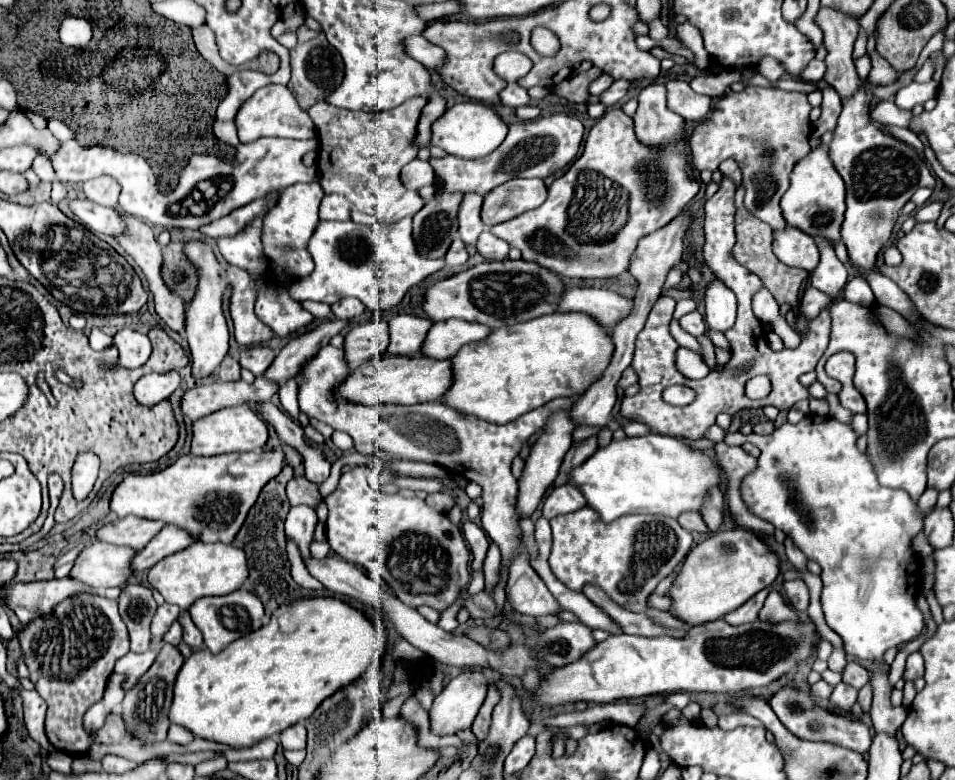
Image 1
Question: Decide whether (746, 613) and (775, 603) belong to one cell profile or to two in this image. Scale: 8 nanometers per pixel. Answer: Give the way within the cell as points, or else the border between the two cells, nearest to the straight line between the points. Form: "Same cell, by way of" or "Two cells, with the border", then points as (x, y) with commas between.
Two cells, with the border (759, 618), (760, 611), (762, 610), (764, 603), (766, 602), (769, 590)

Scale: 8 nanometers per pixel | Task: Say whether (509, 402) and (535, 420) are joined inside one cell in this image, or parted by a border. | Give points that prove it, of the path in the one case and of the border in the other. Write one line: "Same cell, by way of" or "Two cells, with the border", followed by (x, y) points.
Two cells, with the border (491, 423), (511, 423), (528, 413), (528, 411), (538, 409), (538, 407), (542, 407), (542, 405), (554, 400)

